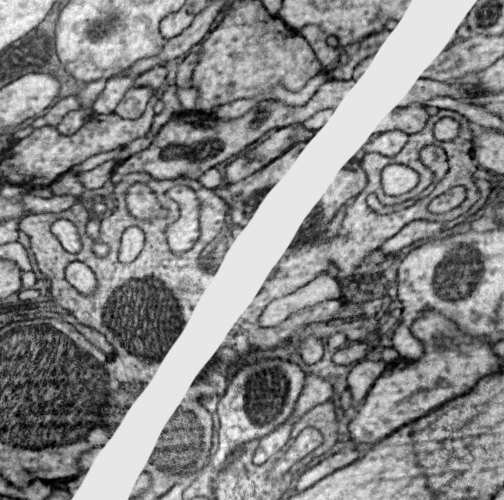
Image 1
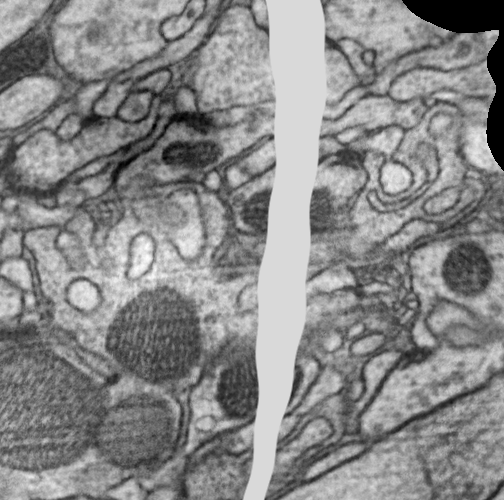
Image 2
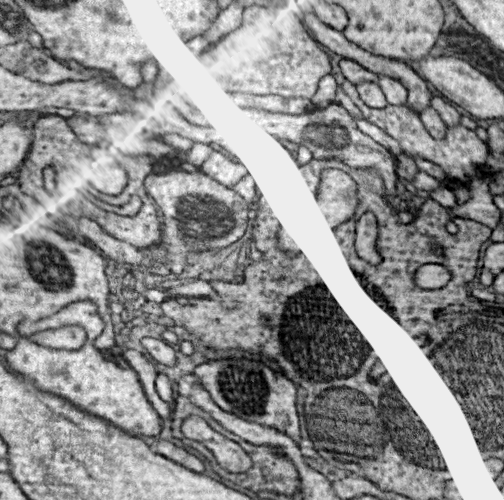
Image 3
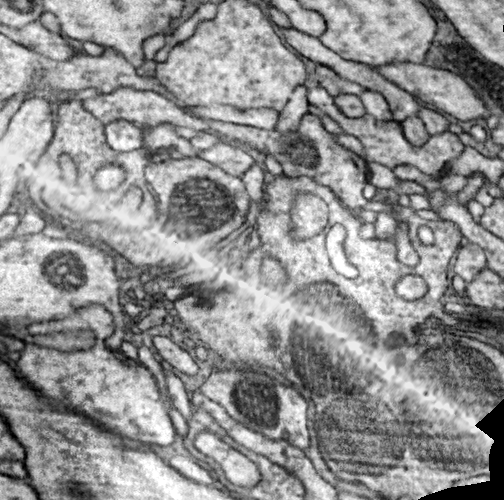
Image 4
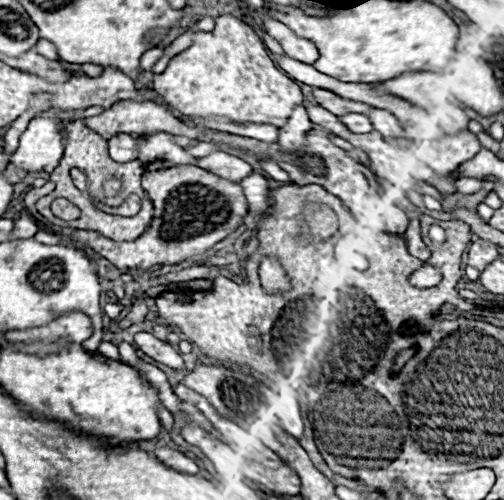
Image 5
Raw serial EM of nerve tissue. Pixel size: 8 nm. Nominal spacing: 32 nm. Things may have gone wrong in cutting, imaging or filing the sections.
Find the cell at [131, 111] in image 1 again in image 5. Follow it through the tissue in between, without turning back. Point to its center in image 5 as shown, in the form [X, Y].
[359, 123]

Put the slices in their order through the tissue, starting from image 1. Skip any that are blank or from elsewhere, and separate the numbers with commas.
1, 2, 3, 4, 5

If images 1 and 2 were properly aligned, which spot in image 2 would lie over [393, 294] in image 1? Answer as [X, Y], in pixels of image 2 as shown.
[407, 286]

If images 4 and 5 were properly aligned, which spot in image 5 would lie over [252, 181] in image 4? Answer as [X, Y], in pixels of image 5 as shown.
[250, 186]

